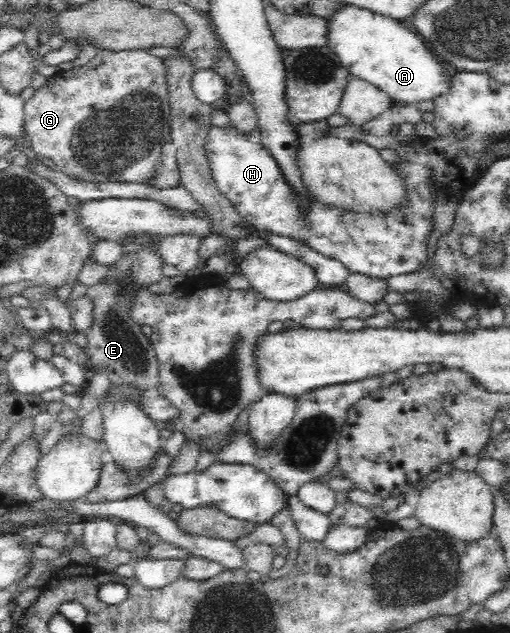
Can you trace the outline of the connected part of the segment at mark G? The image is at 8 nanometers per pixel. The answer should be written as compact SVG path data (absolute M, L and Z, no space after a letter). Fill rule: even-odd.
M102 49L88 64L58 72L24 103L24 124L34 152L53 160L58 171L84 183L142 183L162 163L162 145L170 140L169 71L167 59L150 50Z

